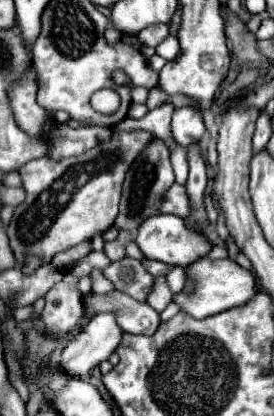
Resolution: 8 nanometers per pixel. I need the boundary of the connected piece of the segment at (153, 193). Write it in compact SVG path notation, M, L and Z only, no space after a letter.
M152 138L152 142L136 156L136 160L132 162L132 166L126 174L122 202L120 202L120 214L116 218L118 230L128 230L130 234L136 234L138 226L146 218L158 214L158 198L162 196L162 190L170 188L172 182L174 182L174 170L170 164L170 152L168 152L164 140Z

